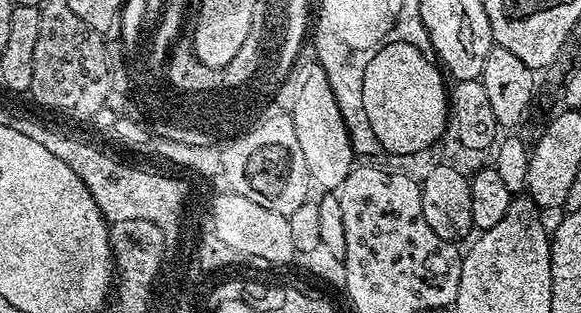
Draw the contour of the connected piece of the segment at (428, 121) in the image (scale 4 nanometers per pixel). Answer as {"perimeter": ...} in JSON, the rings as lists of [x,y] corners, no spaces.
{"perimeter":[[[388,41],[369,60],[363,107],[380,147],[388,155],[421,152],[442,139],[449,126],[449,90],[443,87],[442,77],[440,67],[408,42]]]}

